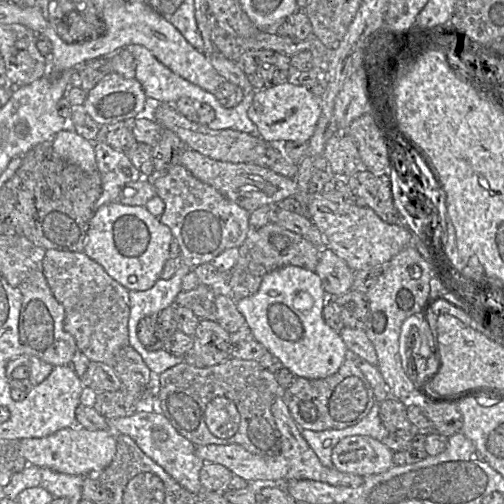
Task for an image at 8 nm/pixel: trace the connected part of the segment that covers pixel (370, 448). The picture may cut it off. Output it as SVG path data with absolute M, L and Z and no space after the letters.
M369 436L342 439L332 451L332 462L342 473L367 477L381 474L393 466L393 452Z

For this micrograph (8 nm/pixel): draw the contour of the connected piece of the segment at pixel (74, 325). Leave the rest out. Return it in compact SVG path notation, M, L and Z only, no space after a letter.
M46 250L43 273L47 283L65 310L64 328L70 333L90 361L103 362L113 367L120 349L129 345L129 291L85 252Z

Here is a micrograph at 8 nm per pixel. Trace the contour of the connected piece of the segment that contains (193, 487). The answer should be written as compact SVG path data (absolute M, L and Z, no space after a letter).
M141 407L130 416L108 419L108 426L108 430L113 434L131 437L148 457L160 465L183 488L195 495L203 490L200 471L205 462L196 454L197 446L179 434L156 407Z

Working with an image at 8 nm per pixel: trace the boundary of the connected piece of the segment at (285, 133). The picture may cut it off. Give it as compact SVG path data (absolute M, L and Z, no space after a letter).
M294 80L255 90L248 116L257 126L257 134L268 144L282 144L286 141L309 141L314 134L321 115L320 99L306 87Z

